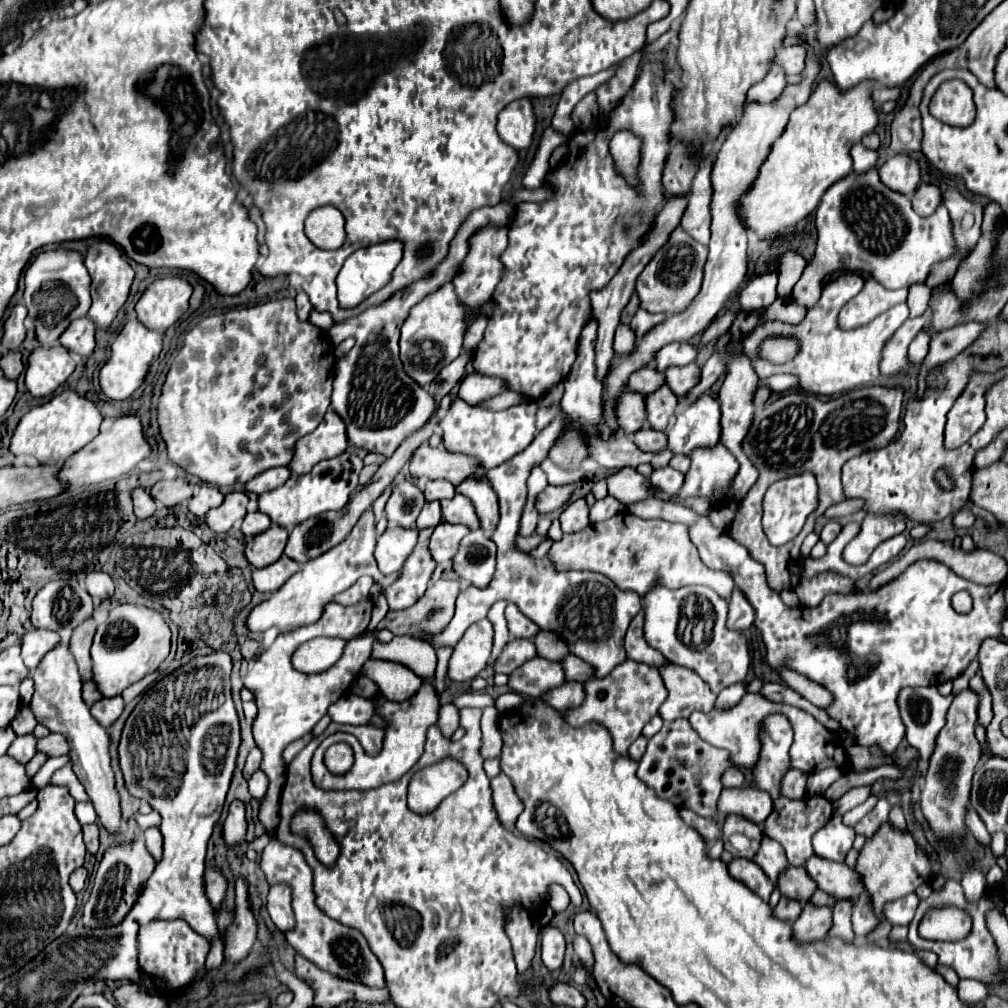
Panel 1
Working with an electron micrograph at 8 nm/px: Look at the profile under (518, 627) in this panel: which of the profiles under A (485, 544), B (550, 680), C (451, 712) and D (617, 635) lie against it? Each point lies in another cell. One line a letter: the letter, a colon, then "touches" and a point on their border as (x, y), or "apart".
A: apart
B: apart
C: apart
D: touches (525, 614)

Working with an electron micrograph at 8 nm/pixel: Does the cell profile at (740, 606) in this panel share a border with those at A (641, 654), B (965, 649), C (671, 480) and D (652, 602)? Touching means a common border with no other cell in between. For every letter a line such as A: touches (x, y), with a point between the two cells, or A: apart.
A: apart
B: touches (749, 602)
C: apart
D: touches (727, 618)

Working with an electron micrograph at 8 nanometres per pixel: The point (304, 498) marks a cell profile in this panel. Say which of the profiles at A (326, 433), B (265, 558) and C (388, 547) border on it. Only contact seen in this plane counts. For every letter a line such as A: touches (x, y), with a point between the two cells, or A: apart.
A: touches (319, 462)
B: touches (280, 526)
C: apart

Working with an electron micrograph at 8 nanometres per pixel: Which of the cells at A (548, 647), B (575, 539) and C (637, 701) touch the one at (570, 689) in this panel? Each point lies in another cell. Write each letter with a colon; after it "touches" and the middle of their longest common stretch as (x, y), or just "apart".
A: apart
B: apart
C: touches (583, 702)

